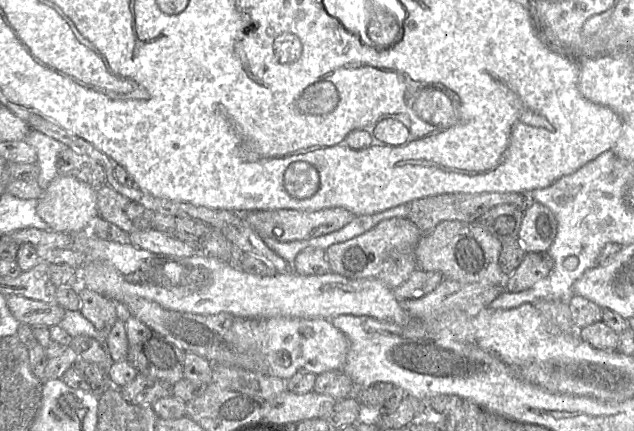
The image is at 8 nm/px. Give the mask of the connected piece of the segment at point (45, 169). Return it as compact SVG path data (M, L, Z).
M30 130L24 141L37 151L36 164L39 167L37 183L44 191L58 176L57 160L64 145L58 140L36 130Z

